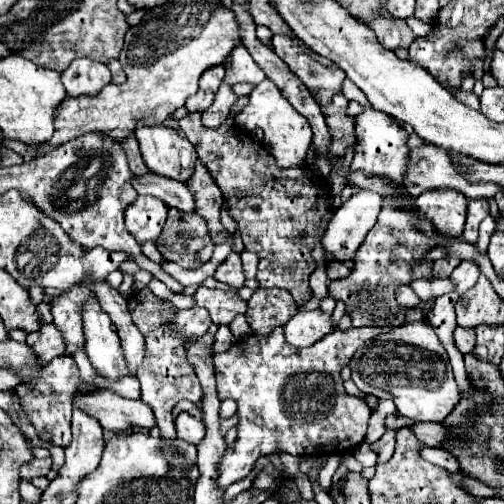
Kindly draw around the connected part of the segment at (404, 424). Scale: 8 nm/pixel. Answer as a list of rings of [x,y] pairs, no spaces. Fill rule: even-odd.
[[[389,414],[385,418],[385,428],[393,430],[393,432],[397,432],[401,428],[409,428],[409,424],[415,424],[415,422],[409,420],[409,418],[405,418],[405,416],[399,416],[399,414]]]

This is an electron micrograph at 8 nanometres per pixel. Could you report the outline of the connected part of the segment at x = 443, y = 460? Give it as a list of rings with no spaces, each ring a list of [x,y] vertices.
[[[425,446],[425,448],[421,450],[421,456],[423,456],[427,462],[431,462],[431,464],[435,464],[435,466],[445,468],[445,470],[447,470],[447,472],[451,472],[451,474],[461,474],[457,460],[455,460],[447,450],[427,448],[427,446]]]

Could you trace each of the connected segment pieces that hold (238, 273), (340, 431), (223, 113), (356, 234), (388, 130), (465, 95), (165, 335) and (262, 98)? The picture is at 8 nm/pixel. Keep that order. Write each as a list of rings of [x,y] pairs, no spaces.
[[[231,252],[225,262],[217,268],[215,276],[213,276],[217,282],[223,282],[223,284],[229,284],[231,288],[243,288],[243,282],[245,282],[245,276],[243,276],[243,268],[241,268],[241,258],[239,254]]]
[[[401,310],[395,322],[385,328],[335,330],[309,348],[293,348],[285,340],[283,328],[275,328],[271,336],[251,334],[249,338],[235,342],[235,348],[215,354],[213,362],[219,400],[233,398],[239,406],[239,438],[235,448],[227,450],[221,460],[217,484],[227,488],[245,478],[261,456],[277,452],[287,452],[291,456],[329,456],[359,446],[365,440],[371,410],[363,400],[345,392],[341,368],[347,366],[361,344],[373,340],[381,332],[395,330],[403,318],[405,312]]]
[[[223,82],[223,84],[219,86],[219,92],[217,92],[211,108],[207,108],[207,110],[203,112],[203,124],[209,126],[209,128],[217,128],[221,122],[227,120],[227,116],[229,116],[229,112],[231,112],[231,106],[233,106],[235,102],[237,102],[237,96],[235,96],[231,84]]]
[[[359,190],[335,212],[321,238],[321,244],[337,262],[353,260],[367,232],[377,222],[381,202],[383,196],[377,192]]]
[[[365,108],[363,114],[357,116],[357,148],[355,158],[351,162],[353,172],[361,170],[367,176],[389,176],[389,180],[397,180],[401,188],[405,188],[405,172],[407,172],[407,160],[409,160],[409,146],[405,140],[409,134],[399,126],[399,122],[383,112],[377,112],[373,108]]]
[[[457,88],[457,92],[453,92],[453,96],[457,96],[457,100],[461,100],[463,104],[469,104],[469,108],[481,110],[481,108],[479,108],[479,98],[477,98],[475,92],[463,92],[463,90]]]
[[[143,288],[141,292],[133,294],[129,298],[129,312],[133,318],[133,324],[139,328],[139,332],[145,338],[145,358],[141,364],[141,370],[137,370],[137,380],[141,382],[141,400],[153,408],[153,416],[157,420],[157,426],[161,430],[161,438],[177,438],[175,422],[173,422],[173,408],[181,400],[201,402],[201,386],[193,372],[193,368],[187,362],[187,350],[183,346],[185,338],[199,338],[203,336],[209,326],[209,312],[205,308],[191,308],[191,310],[177,310],[175,324],[171,328],[161,324],[161,298],[157,298],[149,288]]]
[[[265,78],[255,86],[255,90],[249,94],[249,104],[247,108],[235,116],[235,124],[245,128],[245,130],[255,130],[261,128],[265,138],[265,146],[269,146],[269,152],[275,156],[279,168],[301,168],[307,158],[307,150],[311,146],[311,126],[309,122],[297,114],[297,110],[281,96],[279,88]]]

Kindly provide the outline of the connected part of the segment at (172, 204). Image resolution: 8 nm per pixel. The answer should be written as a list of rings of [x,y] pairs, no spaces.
[[[147,174],[147,176],[135,176],[133,188],[137,194],[151,194],[155,198],[161,198],[169,208],[177,208],[181,212],[195,212],[195,200],[189,188],[177,180]]]

